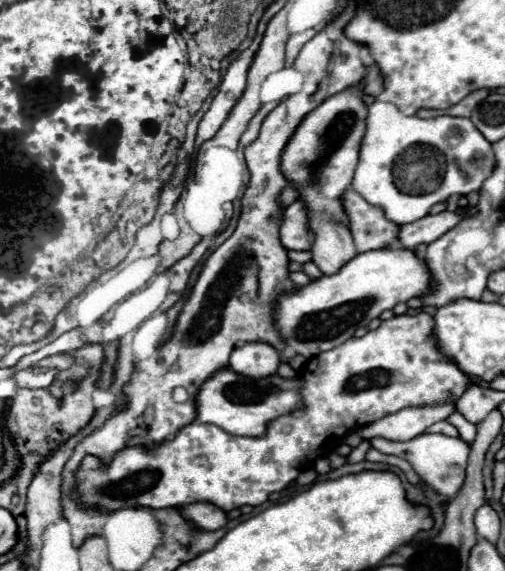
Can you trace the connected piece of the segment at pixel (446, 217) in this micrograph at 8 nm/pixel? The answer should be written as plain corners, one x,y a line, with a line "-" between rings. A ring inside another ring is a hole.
470,208
466,214
456,214
456,212
440,212
436,216
428,214
412,224
402,224
398,232
398,246
406,250
414,250
418,244
430,244
432,240
440,238
448,230
452,230
464,216
476,212

